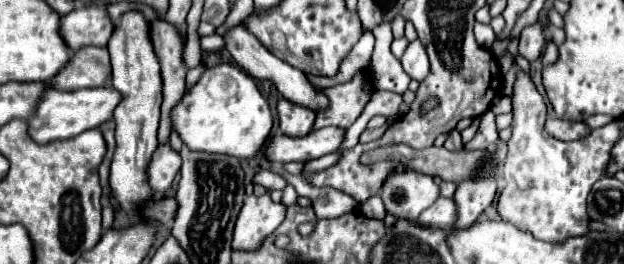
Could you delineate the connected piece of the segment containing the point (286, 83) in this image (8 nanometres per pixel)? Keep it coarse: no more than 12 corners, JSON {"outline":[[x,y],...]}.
{"outline":[[248,32],[224,38],[234,62],[272,80],[280,96],[312,110],[328,104],[304,72],[278,60]]}

